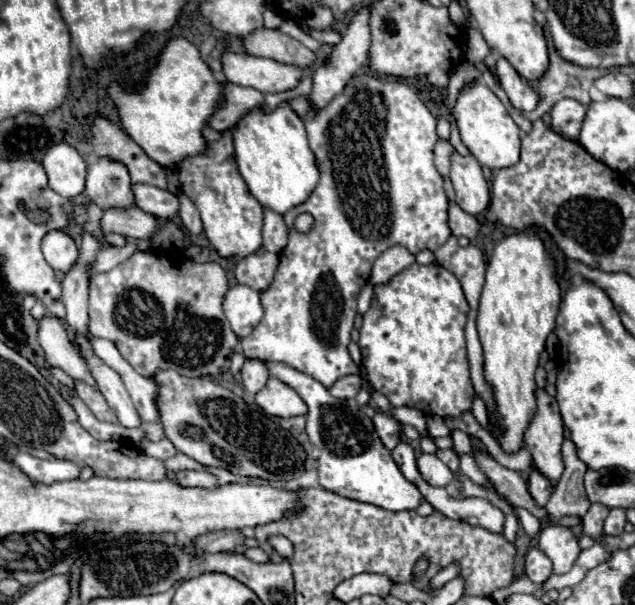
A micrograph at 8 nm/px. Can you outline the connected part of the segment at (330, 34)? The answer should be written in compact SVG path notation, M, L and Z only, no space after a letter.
M308 29L308 33L314 37L314 39L318 39L318 41L322 41L322 43L328 43L328 45L338 45L340 43L340 33L336 33L336 31L332 31L332 29L328 29L328 31L314 31L314 29Z

